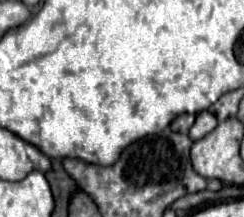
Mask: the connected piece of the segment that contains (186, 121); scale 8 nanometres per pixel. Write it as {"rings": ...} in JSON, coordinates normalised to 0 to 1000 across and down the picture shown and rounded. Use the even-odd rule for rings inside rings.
{"rings":[[[742,525],[742,535],[725,535],[725,544],[701,562],[701,599],[766,618],[775,590],[791,581],[791,562],[799,562],[799,535],[791,535],[791,525]]]}

